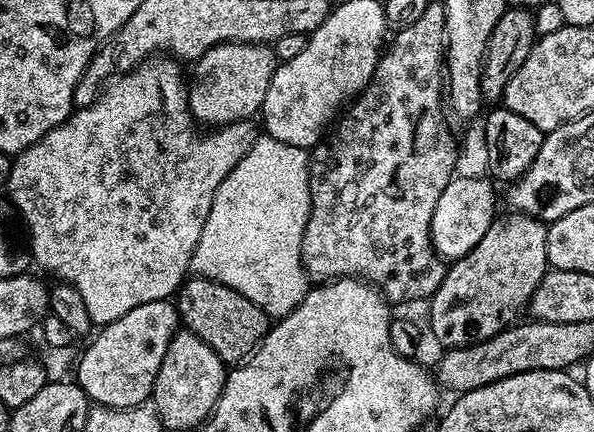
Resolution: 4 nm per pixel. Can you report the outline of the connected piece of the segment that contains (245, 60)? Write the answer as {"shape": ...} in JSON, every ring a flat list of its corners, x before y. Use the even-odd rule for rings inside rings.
{"shape":[[222,42,208,49,194,63,195,70,193,76,191,74,189,78,189,110,194,119,198,123,207,124,206,126,222,126,254,117,260,111,263,100,266,99,267,89,278,65,272,47,264,43]]}

